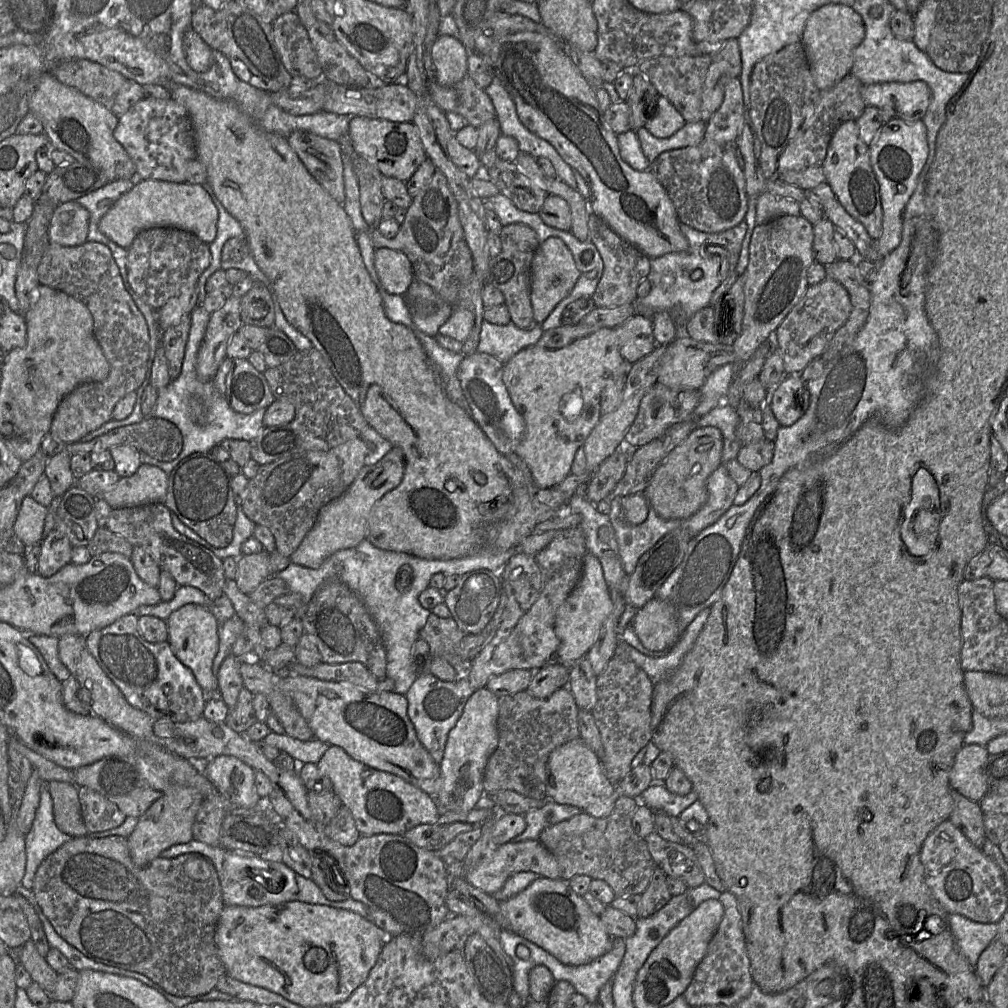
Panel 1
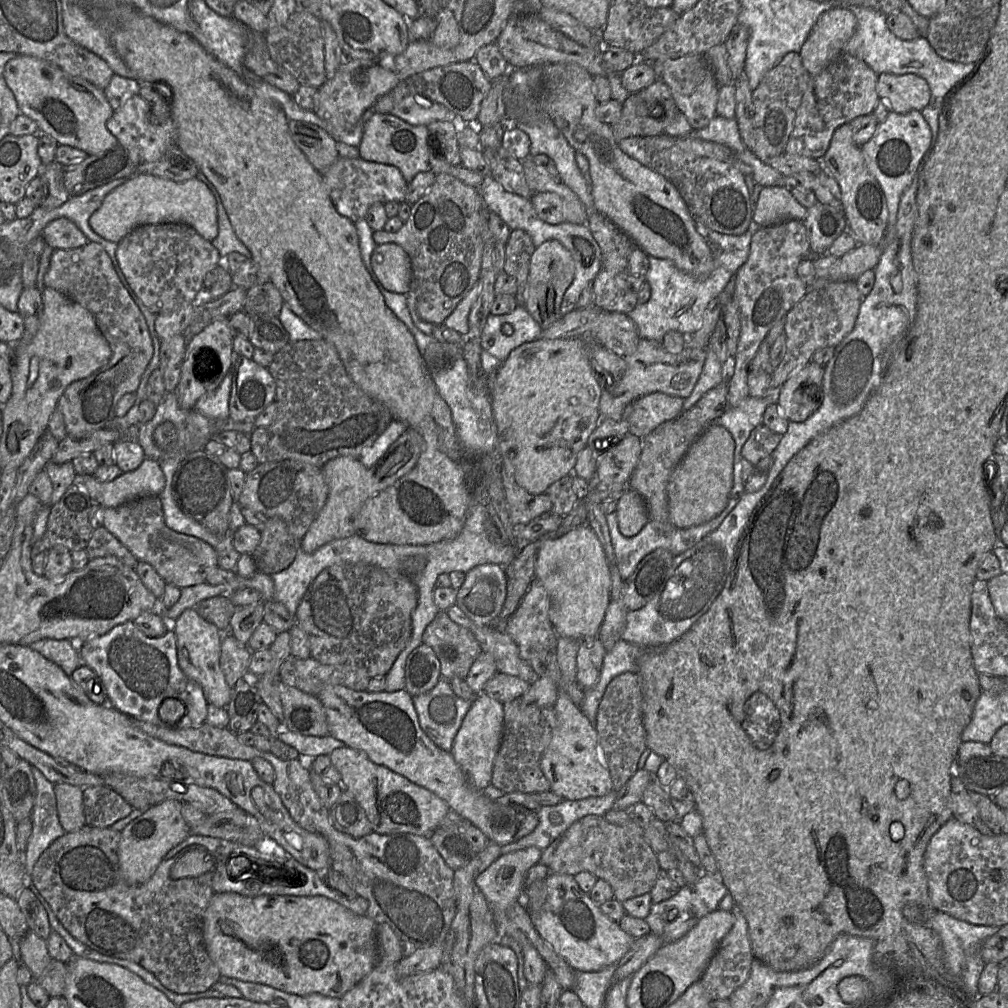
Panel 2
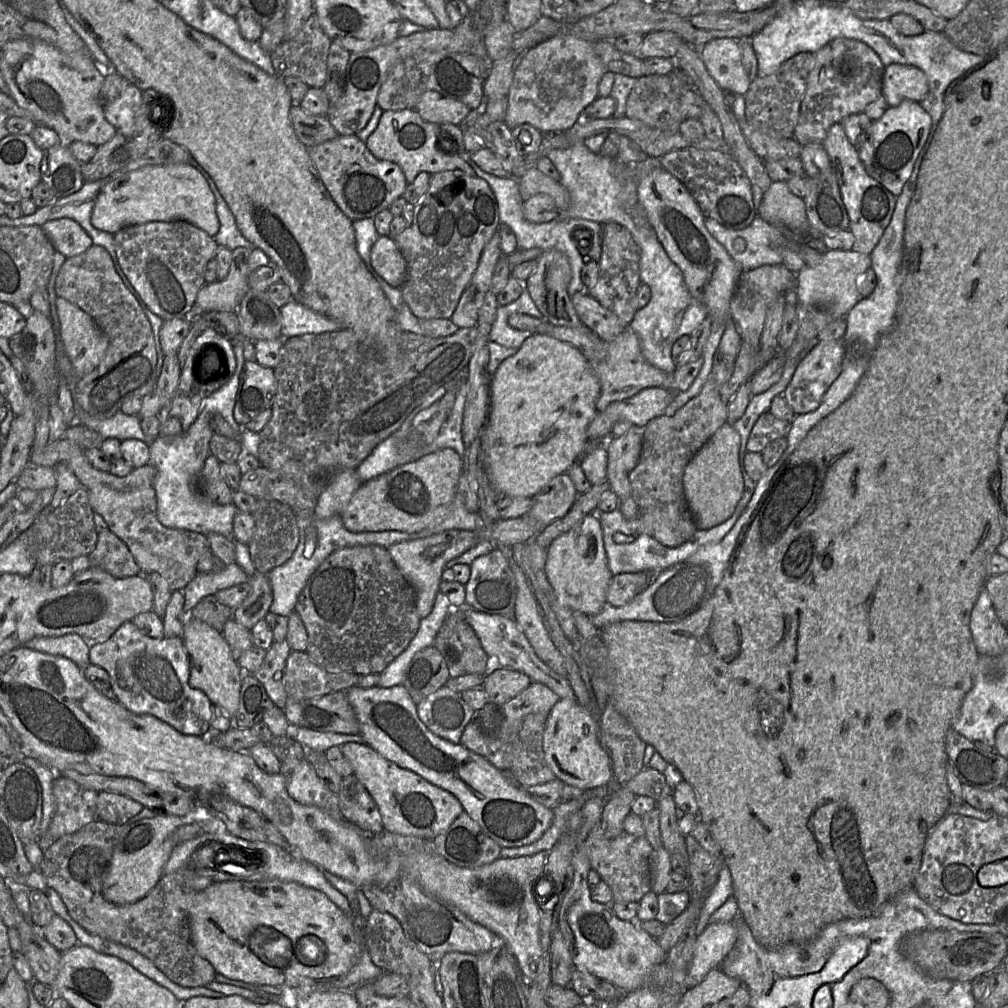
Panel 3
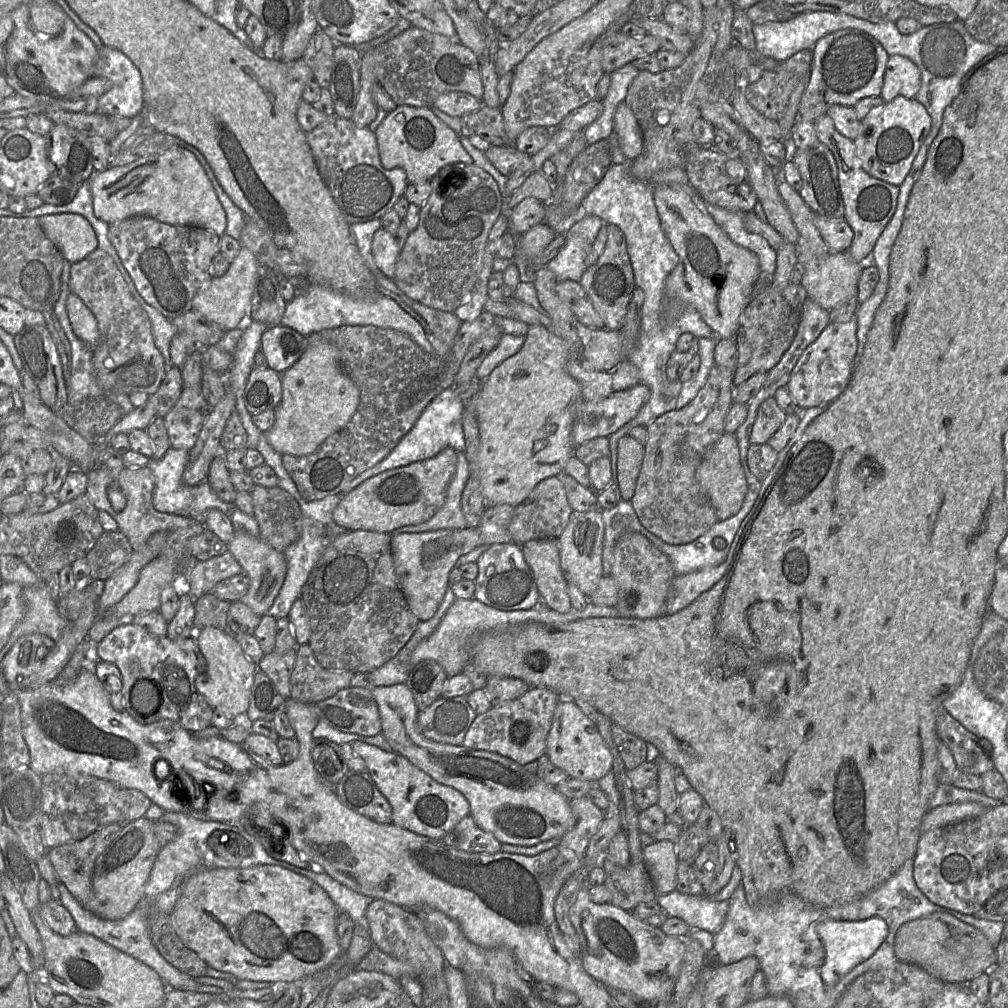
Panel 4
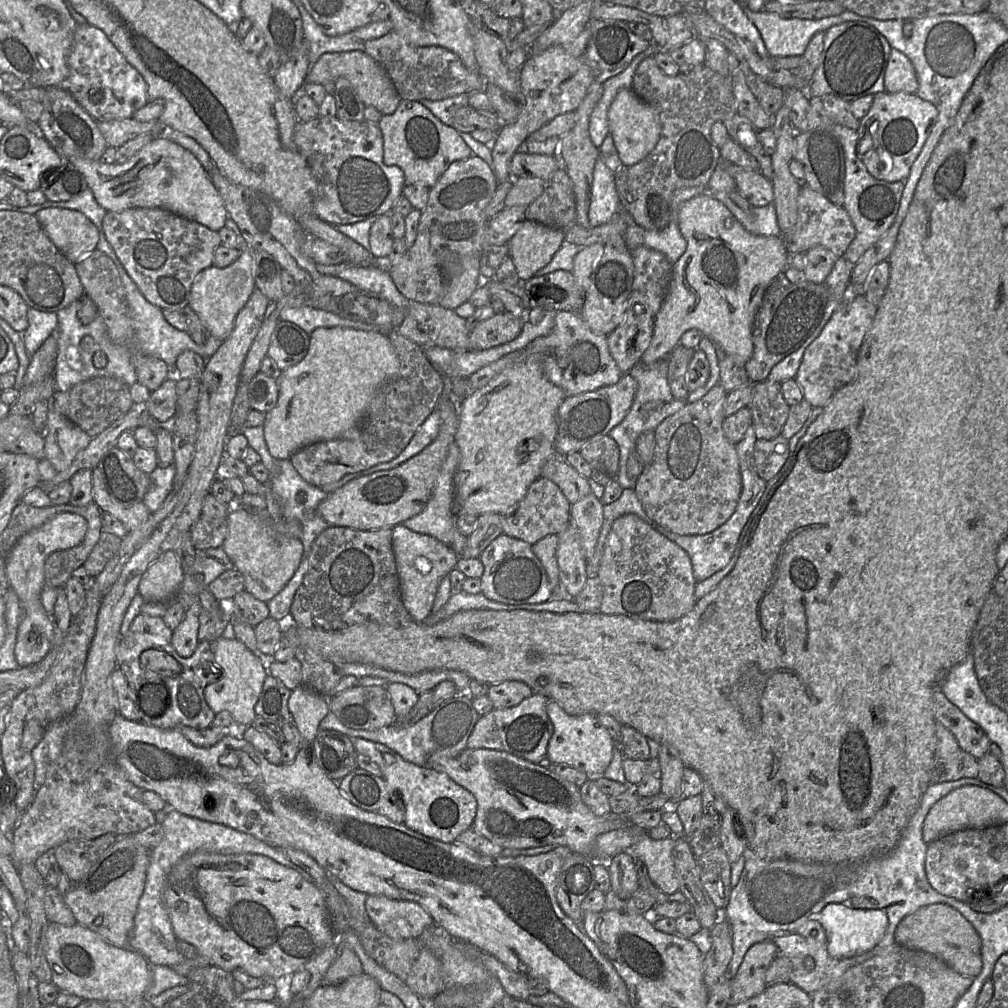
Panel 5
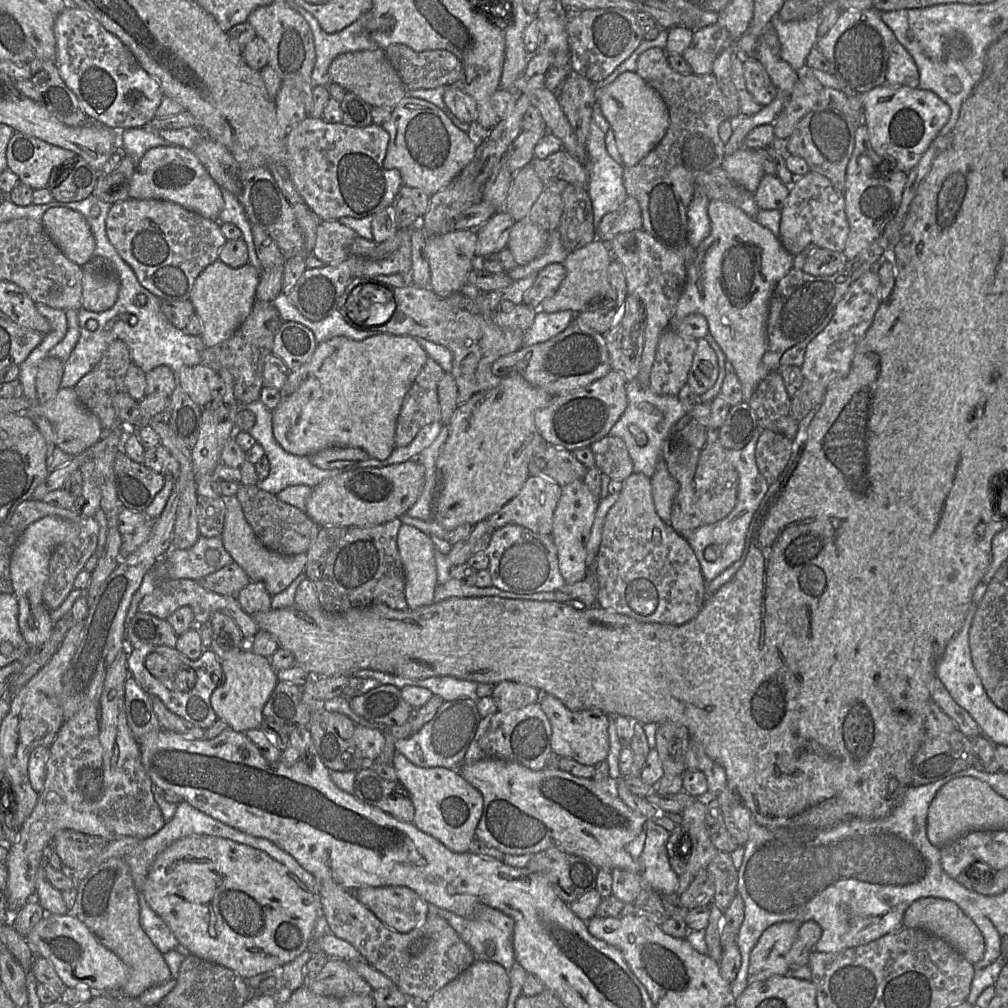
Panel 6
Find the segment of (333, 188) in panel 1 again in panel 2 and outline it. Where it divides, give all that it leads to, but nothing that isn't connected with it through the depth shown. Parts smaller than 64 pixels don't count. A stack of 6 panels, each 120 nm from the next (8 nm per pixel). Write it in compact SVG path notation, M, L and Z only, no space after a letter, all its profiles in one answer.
M289 120L289 132L297 147L319 173L324 173L338 158L334 138L315 124Z

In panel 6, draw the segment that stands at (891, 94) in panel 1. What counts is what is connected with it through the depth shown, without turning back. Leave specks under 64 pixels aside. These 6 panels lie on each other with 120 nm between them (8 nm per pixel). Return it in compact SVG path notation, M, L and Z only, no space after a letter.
M897 40L890 48L886 84L918 88L919 71L910 53Z

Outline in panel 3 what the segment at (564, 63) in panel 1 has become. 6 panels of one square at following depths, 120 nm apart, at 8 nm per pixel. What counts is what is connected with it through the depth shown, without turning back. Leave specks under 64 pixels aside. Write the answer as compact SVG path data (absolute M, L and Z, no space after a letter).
M659 167L639 180L637 196L659 242L681 269L690 294L706 307L714 322L732 322L730 303L742 270L705 227L705 215L690 191L675 176Z

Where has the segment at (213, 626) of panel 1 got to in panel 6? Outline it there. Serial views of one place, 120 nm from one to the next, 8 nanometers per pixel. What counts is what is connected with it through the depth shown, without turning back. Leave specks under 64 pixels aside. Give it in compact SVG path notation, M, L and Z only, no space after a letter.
M245 647L235 655L224 659L221 662L223 670L221 685L213 691L210 697L211 706L214 709L217 718L225 721L227 725L236 732L245 733L250 729L259 728L264 719L263 707L278 683L276 676L277 671L272 667L270 658L257 655L250 648Z

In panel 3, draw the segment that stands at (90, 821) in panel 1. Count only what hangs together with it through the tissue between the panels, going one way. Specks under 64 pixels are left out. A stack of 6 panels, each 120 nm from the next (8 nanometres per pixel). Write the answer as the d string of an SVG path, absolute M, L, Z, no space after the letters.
M101 791L97 796L96 820L125 825L143 808L142 804L127 796Z

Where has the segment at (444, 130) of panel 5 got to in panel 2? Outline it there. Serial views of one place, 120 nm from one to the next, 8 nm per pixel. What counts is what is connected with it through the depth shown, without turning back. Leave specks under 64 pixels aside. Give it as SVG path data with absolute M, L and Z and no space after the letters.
M375 113L363 126L363 135L358 146L360 158L369 162L387 164L398 168L407 183L410 183L420 172L450 174L466 185L479 188L484 180L483 175L465 167L453 166L440 157L431 146L427 126L411 125L391 113Z

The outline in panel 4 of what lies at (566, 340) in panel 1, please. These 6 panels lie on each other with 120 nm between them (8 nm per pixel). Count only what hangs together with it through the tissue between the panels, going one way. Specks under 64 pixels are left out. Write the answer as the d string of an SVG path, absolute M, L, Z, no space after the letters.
M529 326L522 349L499 364L483 381L479 392L472 398L473 410L478 422L480 435L480 450L477 464L472 465L472 475L476 476L480 481L487 506L495 504L510 504L517 506L531 493L539 482L548 477L561 474L564 471L567 461L574 453L575 446L571 441L571 432L576 411L583 399L580 383L567 372L567 358L566 344L562 339L550 332L545 326Z

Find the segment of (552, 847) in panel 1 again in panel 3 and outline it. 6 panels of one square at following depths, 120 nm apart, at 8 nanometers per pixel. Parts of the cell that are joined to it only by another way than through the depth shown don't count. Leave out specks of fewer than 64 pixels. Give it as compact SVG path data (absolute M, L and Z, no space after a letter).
M600 822L589 832L582 845L585 846L591 868L598 872L610 887L613 902L639 903L651 890L649 857L653 848L645 836L634 836L624 831L619 836L609 839L605 836Z

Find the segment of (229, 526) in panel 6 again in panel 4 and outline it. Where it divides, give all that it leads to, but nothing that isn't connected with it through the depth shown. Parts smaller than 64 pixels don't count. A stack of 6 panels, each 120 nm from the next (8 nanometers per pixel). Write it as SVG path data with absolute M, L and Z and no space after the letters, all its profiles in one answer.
M235 529L232 540L227 543L230 552L243 569L243 573L249 579L249 589L241 601L255 614L264 616L271 608L275 598L284 583L287 563L283 552L272 548L259 536L252 536L245 530Z

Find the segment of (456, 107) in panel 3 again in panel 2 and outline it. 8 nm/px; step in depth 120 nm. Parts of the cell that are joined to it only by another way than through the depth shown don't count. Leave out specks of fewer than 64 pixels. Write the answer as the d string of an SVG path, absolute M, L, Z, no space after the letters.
M420 94L402 99L390 112L411 125L425 125L435 121L453 121L457 115L445 106L431 102Z

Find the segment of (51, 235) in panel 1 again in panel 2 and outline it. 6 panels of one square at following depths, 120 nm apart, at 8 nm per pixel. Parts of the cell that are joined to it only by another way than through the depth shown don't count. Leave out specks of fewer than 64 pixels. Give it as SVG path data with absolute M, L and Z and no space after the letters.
M67 218L51 221L44 228L42 237L46 245L54 250L76 249L89 242L75 223Z

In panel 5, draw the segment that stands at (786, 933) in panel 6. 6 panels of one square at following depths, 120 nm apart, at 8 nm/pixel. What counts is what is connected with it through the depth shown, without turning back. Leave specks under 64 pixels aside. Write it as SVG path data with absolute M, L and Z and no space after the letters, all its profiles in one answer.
M770 940L758 942L749 948L737 973L730 979L729 1005L744 1002L767 988L766 971L778 954L778 947Z

